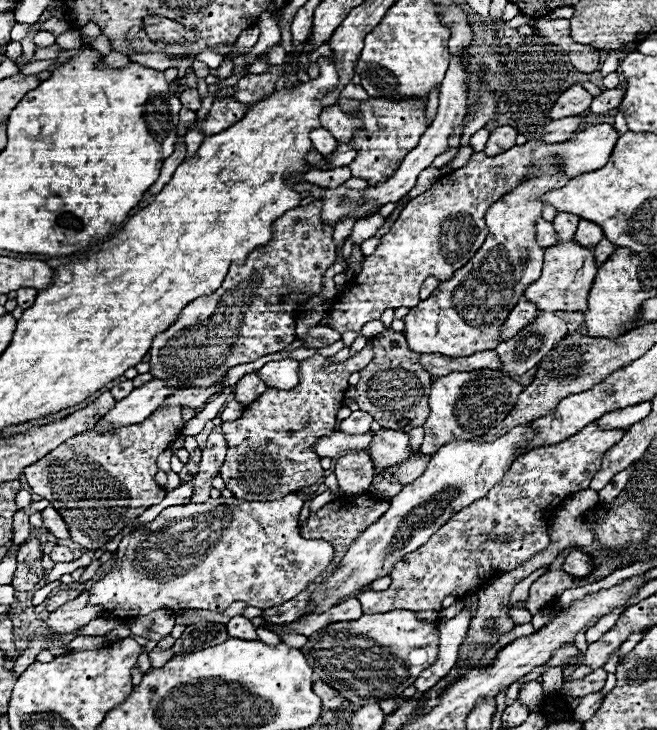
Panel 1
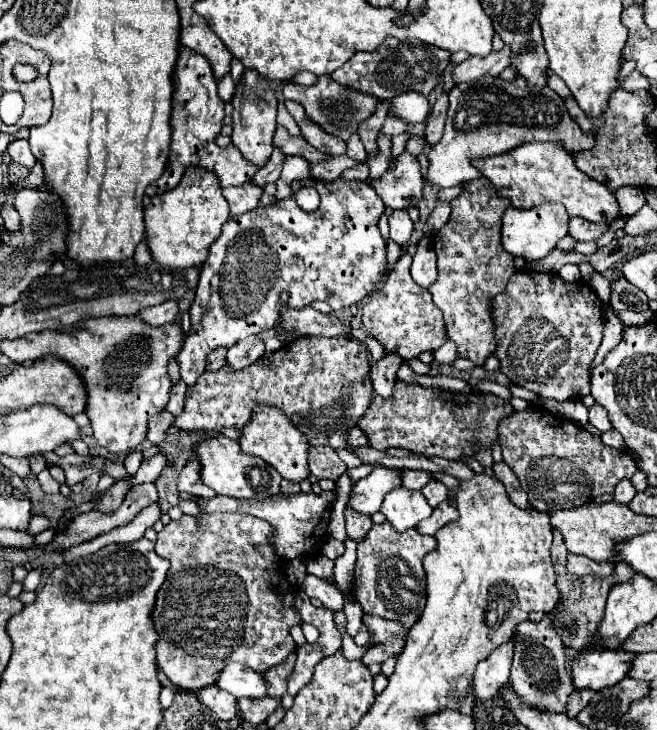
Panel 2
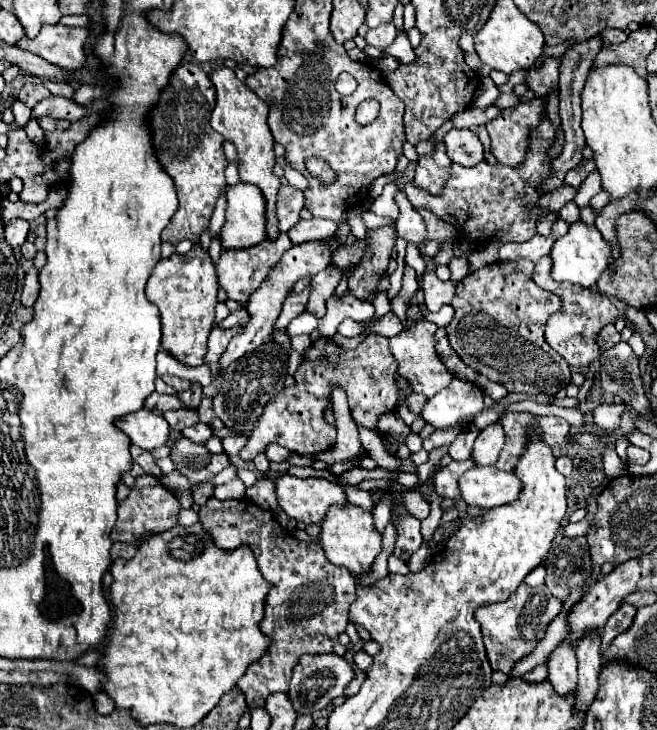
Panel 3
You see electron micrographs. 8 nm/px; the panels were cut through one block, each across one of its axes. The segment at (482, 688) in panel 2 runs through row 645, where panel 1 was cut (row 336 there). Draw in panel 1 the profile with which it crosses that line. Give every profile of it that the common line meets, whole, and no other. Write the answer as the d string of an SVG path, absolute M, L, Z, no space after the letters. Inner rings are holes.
M524 300L524 302L516 304L516 308L510 312L508 320L504 322L504 328L502 328L504 340L510 340L512 336L516 336L522 328L526 328L526 324L530 326L538 316L540 316L540 310L536 308L534 302Z

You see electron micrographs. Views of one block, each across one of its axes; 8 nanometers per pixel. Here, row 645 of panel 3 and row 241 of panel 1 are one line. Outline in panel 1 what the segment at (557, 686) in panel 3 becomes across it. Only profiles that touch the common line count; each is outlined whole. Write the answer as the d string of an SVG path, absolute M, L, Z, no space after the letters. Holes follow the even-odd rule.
M558 212L556 218L554 218L554 228L556 228L556 234L558 234L558 240L564 242L564 240L572 240L572 232L576 232L576 224L580 222L580 216L574 216L574 214L568 214L568 212Z

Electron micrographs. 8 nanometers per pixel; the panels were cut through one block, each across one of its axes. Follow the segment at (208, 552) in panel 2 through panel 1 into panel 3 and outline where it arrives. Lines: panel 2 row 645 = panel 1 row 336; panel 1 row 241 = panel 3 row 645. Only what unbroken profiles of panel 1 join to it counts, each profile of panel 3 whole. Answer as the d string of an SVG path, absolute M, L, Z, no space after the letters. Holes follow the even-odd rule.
M214 496L200 508L200 522L212 534L216 546L224 550L234 550L248 544L254 550L258 570L272 584L266 596L266 612L260 628L272 638L268 654L258 662L250 664L244 676L238 680L238 688L246 696L250 708L264 706L266 698L274 692L288 690L288 678L296 662L304 654L328 654L338 642L338 636L348 626L348 608L356 600L356 580L348 570L332 566L324 556L322 546L312 542L300 542L292 534L284 532L272 512L262 510L248 498L238 500L216 500Z

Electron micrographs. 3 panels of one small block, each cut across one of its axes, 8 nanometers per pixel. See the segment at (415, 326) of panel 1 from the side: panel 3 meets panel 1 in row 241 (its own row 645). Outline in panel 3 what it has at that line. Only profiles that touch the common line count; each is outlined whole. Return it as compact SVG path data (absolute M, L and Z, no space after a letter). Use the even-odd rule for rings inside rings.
M518 586L518 590L504 602L496 602L490 606L482 606L476 610L476 620L482 624L482 638L486 646L488 660L494 670L510 674L512 666L530 654L536 644L544 638L546 626L560 614L562 602L548 594L546 586L532 588L532 586Z

